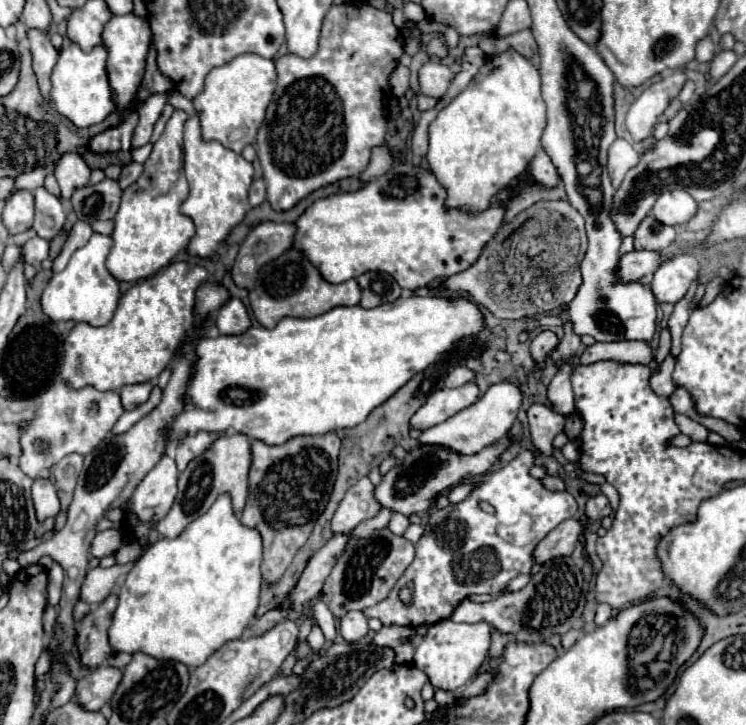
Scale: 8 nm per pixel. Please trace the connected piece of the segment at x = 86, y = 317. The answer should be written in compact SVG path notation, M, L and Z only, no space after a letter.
M92 234L88 244L72 254L68 266L50 278L42 294L42 310L52 322L88 322L90 326L98 328L112 320L112 314L118 306L120 290L118 280L104 266L110 248L110 236Z

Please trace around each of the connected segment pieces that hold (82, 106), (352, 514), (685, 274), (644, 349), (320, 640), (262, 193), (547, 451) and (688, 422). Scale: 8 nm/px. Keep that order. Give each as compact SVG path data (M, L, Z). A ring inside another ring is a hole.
M70 44L60 50L60 58L52 70L52 90L50 100L54 108L64 114L74 126L88 128L94 124L100 124L112 110L112 90L108 86L106 76L106 48L96 46L92 52L82 52L78 44Z
M360 478L342 498L332 518L334 534L348 534L354 526L374 518L382 510L374 498L374 484L368 478Z
M690 254L672 256L660 264L654 272L654 280L650 284L658 302L676 304L684 298L690 284L698 278L698 260Z
M622 340L622 342L596 342L588 346L580 362L592 364L598 360L616 360L616 362L630 362L630 364L650 364L654 358L654 348L648 342L638 340Z
M314 622L312 632L310 632L310 636L308 636L308 644L312 646L314 652L320 652L320 648L324 646L324 634L322 634L322 630L320 630L320 626L318 626L316 622Z
M262 178L254 180L252 186L250 186L250 206L258 206L262 204L266 198L266 184Z
M542 404L530 406L530 410L528 410L530 436L532 436L534 448L542 456L552 456L552 452L554 452L552 440L556 434L560 434L564 430L564 422L566 422L566 418L560 414L550 414L548 406L542 406Z
M676 414L676 424L678 424L678 428L680 428L682 434L690 436L690 438L696 440L696 442L706 442L708 430L706 430L702 424L694 422L692 418L688 418L688 416L684 416L684 414Z

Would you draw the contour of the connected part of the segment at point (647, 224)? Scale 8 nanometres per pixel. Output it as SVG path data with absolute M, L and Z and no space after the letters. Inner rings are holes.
M646 216L638 230L634 232L634 248L636 250L664 250L676 236L672 226L664 226L656 222L654 216Z

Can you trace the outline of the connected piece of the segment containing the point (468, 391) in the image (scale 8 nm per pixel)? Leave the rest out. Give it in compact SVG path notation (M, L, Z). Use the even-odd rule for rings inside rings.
M466 384L460 388L442 388L428 396L428 402L420 406L420 410L412 416L410 430L424 432L436 424L442 424L456 412L472 406L480 398L480 390L476 384Z

